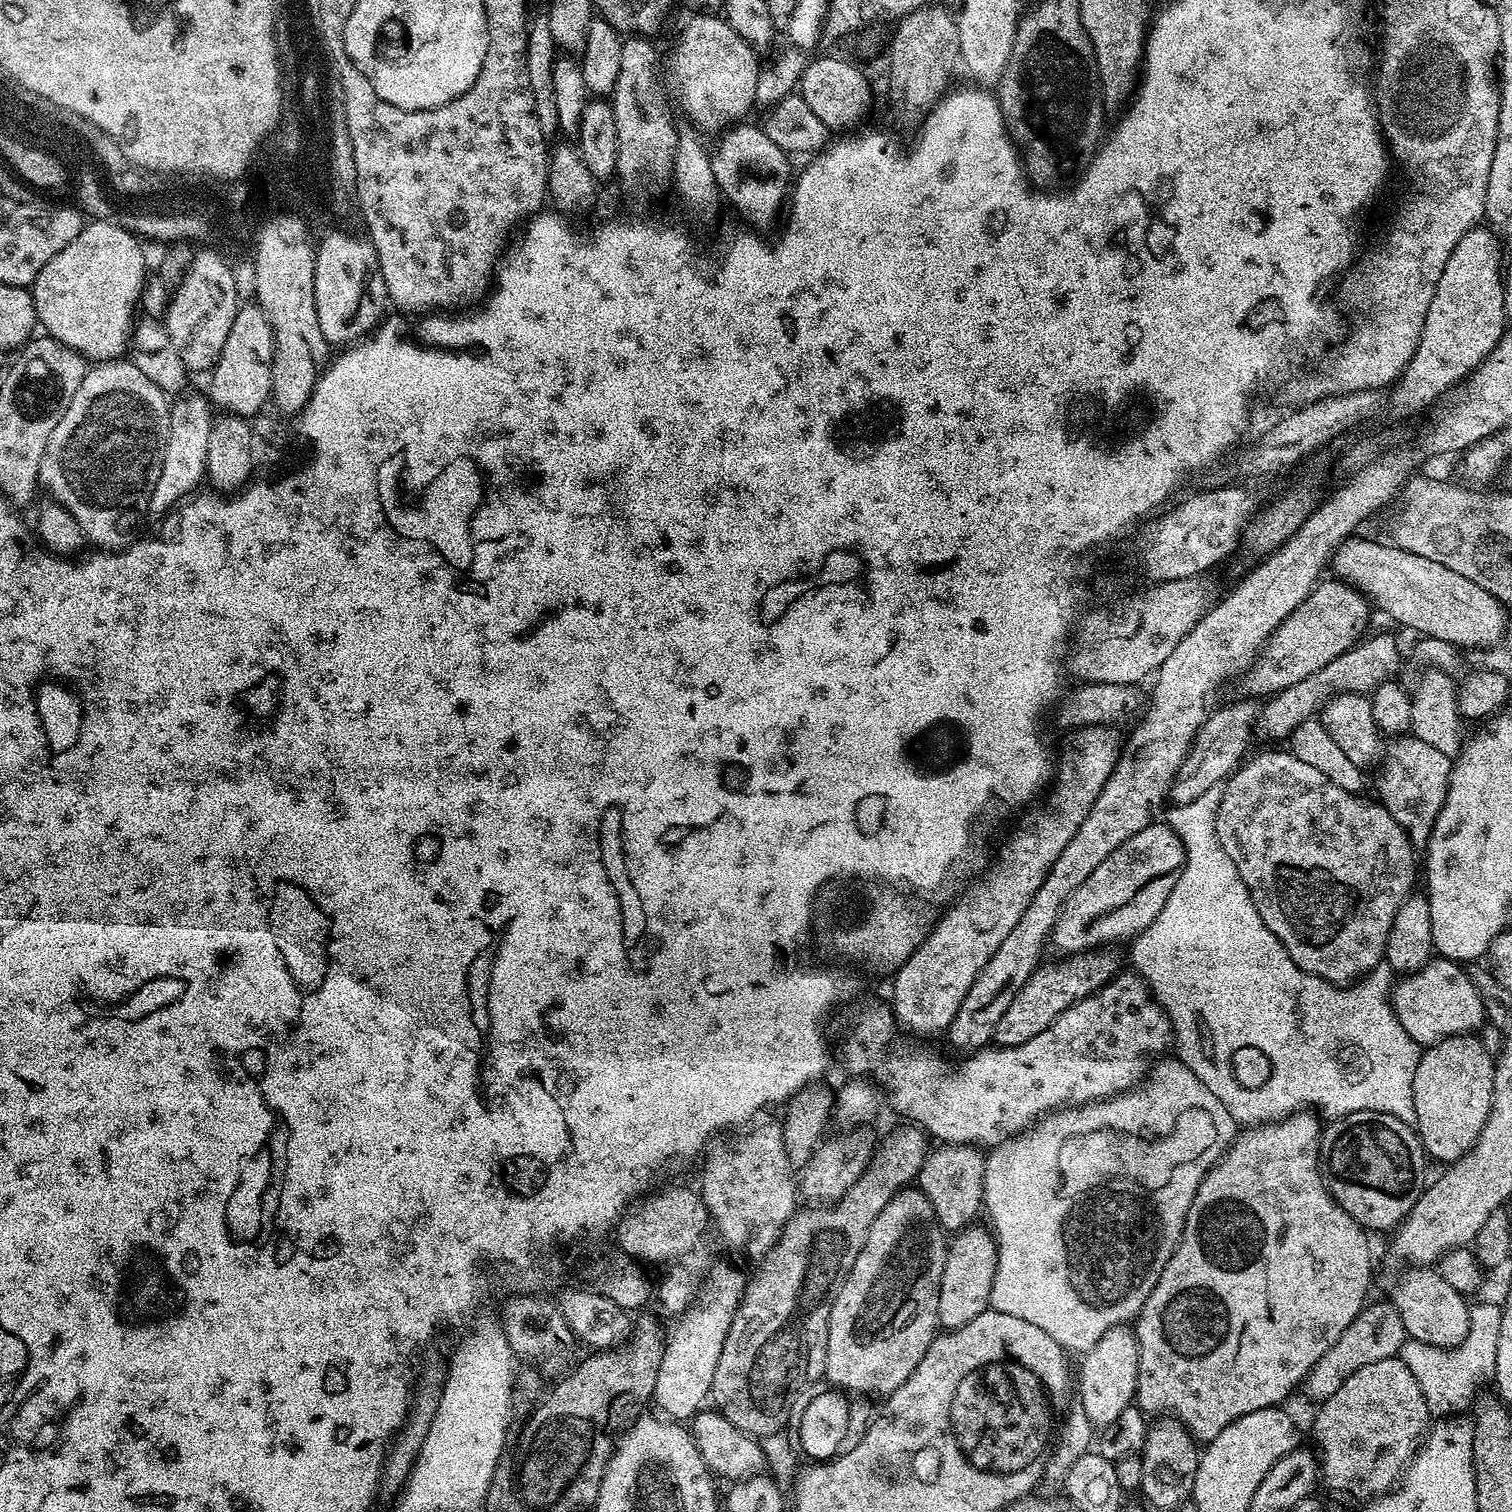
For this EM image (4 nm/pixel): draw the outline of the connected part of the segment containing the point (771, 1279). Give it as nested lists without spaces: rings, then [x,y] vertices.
[[[908,1126],[912,1128],[896,1128],[884,1141],[882,1139],[878,1144],[878,1151],[873,1155],[861,1177],[858,1178],[857,1184],[846,1190],[846,1194],[842,1194],[839,1201],[831,1206],[804,1206],[792,1213],[791,1218],[786,1222],[786,1226],[780,1232],[776,1245],[770,1249],[767,1256],[759,1261],[760,1269],[756,1274],[751,1276],[747,1281],[744,1296],[740,1300],[738,1310],[734,1314],[734,1318],[730,1322],[730,1330],[724,1339],[722,1346],[722,1354],[718,1358],[718,1366],[714,1370],[714,1382],[712,1383],[712,1391],[710,1400],[715,1411],[721,1412],[725,1418],[733,1424],[735,1428],[741,1428],[753,1438],[775,1437],[776,1432],[784,1423],[789,1423],[791,1414],[791,1403],[794,1398],[802,1390],[806,1390],[808,1385],[819,1381],[824,1376],[824,1363],[826,1362],[826,1350],[828,1349],[828,1319],[830,1318],[830,1310],[834,1298],[838,1294],[838,1290],[842,1286],[842,1282],[850,1274],[850,1266],[854,1266],[854,1258],[858,1258],[858,1254],[862,1250],[862,1246],[866,1246],[866,1234],[870,1234],[870,1226],[874,1226],[874,1218],[878,1218],[878,1214],[882,1214],[882,1206],[886,1206],[886,1202],[890,1202],[890,1198],[894,1198],[894,1194],[899,1192],[901,1188],[911,1185],[913,1181],[919,1177],[920,1167],[924,1165],[924,1158],[930,1148],[930,1140],[927,1135],[919,1127]]]

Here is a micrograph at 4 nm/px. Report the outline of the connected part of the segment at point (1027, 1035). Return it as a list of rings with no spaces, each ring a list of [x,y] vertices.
[[[1093,950],[1086,953],[1073,953],[1060,964],[1043,965],[1033,972],[1022,990],[1010,1002],[1008,1011],[1002,1014],[1001,1021],[995,1027],[993,1043],[997,1047],[1009,1048],[1028,1042],[1035,1035],[1046,1030],[1047,1026],[1058,1018],[1070,1006],[1081,1001],[1082,998],[1096,992],[1117,973],[1112,955],[1106,950]]]

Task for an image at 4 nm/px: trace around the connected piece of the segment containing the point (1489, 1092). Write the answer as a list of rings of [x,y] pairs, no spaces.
[[[1475,1035],[1451,1036],[1449,1040],[1440,1040],[1437,1044],[1425,1047],[1420,1053],[1418,1070],[1414,1070],[1414,1114],[1415,1131],[1420,1143],[1429,1157],[1443,1162],[1460,1160],[1474,1146],[1482,1126],[1486,1126],[1486,1118],[1492,1109],[1494,1094],[1494,1074],[1496,1066],[1494,1058],[1482,1048]]]

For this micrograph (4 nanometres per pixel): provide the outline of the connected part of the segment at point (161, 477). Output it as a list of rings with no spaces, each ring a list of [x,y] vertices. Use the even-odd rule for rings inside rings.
[[[189,391],[181,395],[171,405],[170,426],[166,438],[166,454],[162,458],[162,474],[158,474],[158,483],[154,485],[154,494],[150,494],[148,512],[163,518],[173,511],[181,502],[189,499],[206,480],[206,442],[210,442],[210,430],[214,419],[214,408],[207,395]]]

